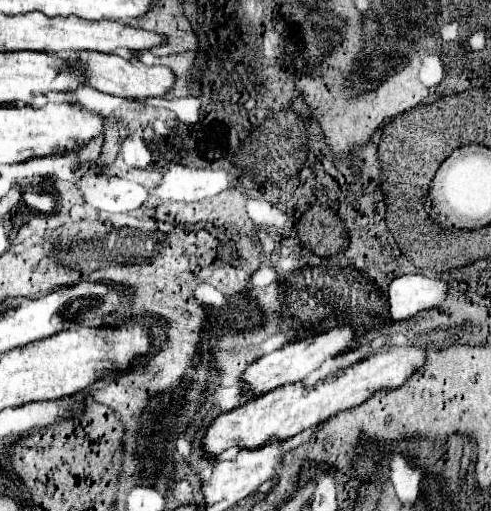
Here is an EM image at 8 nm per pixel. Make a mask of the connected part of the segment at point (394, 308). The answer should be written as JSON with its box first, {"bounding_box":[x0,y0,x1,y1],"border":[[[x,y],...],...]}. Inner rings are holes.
{"bounding_box":[389,274,451,320],"border":[[[405,274],[389,286],[389,318],[407,320],[421,310],[435,308],[447,296],[451,282],[427,278],[423,274]]]}

